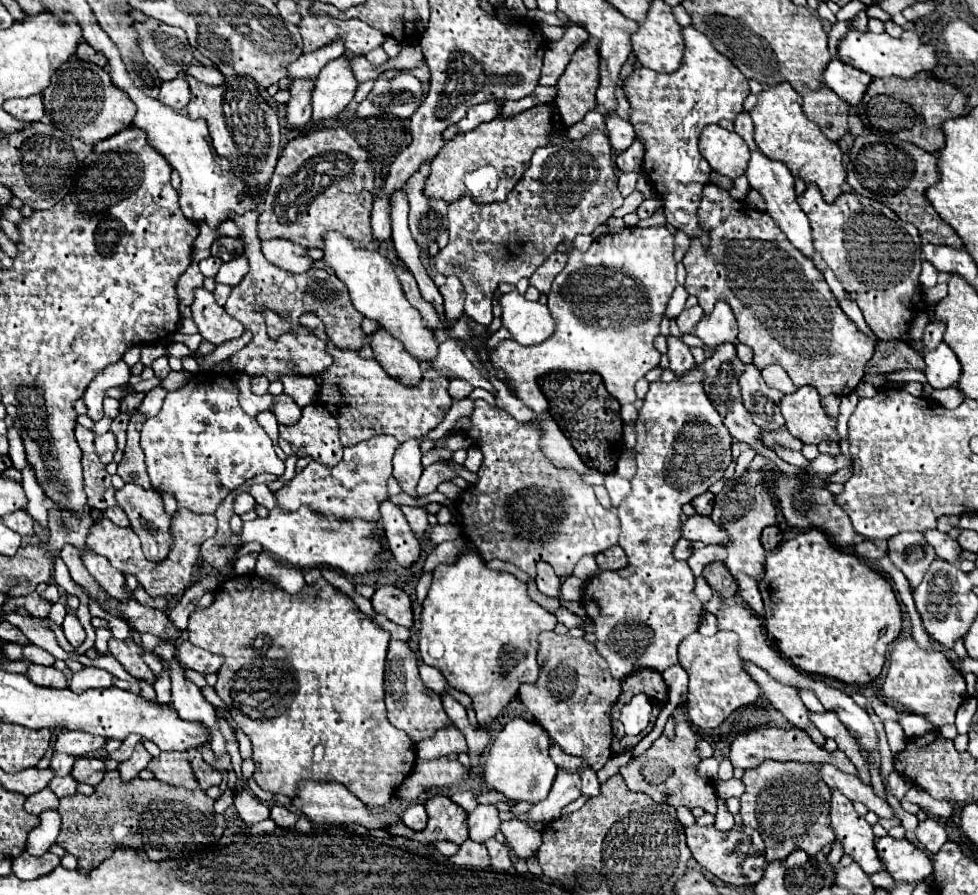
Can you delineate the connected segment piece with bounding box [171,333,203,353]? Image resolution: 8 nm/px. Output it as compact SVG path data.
M175 333L173 337L171 337L173 341L183 341L193 353L199 349L199 345L201 345L201 341L203 341L203 337L197 333L197 335L179 335L179 333Z

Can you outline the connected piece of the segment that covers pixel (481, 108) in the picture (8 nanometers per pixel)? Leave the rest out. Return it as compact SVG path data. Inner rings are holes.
M489 101L489 103L481 103L481 105L473 105L473 109L467 111L467 115L457 123L461 133L473 131L477 125L495 119L499 113L499 103L497 101Z

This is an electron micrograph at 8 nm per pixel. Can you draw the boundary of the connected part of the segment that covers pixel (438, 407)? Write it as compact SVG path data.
M329 345L333 355L333 365L319 375L313 375L319 383L317 403L327 407L329 413L339 423L341 443L345 447L355 445L373 435L393 435L397 441L407 441L409 437L421 439L433 427L437 427L451 407L449 379L425 369L423 381L417 387L399 385L375 359L363 359L357 353L345 353Z

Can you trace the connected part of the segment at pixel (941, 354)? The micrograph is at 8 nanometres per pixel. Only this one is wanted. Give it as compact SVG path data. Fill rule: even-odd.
M941 343L935 351L923 353L923 359L927 365L923 373L933 389L947 389L959 381L961 365L955 353L945 343Z

